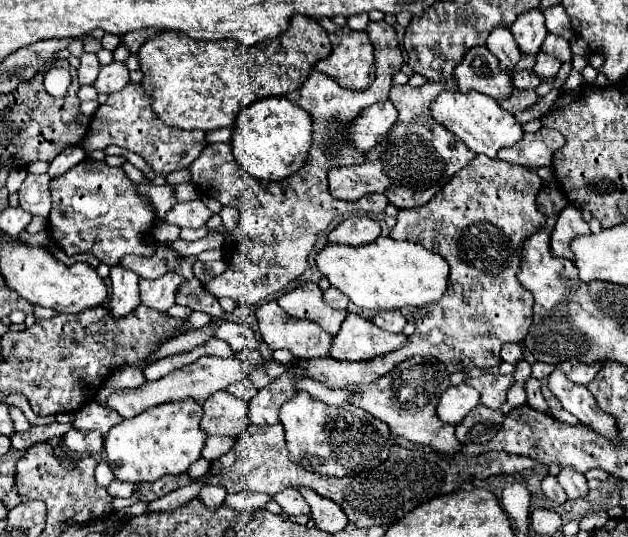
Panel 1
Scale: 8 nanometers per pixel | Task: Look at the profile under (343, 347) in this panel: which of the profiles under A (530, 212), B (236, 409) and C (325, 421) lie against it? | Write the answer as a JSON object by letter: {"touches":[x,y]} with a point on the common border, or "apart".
{"A":{"touches":[368,358]},"B":"apart","C":"apart"}

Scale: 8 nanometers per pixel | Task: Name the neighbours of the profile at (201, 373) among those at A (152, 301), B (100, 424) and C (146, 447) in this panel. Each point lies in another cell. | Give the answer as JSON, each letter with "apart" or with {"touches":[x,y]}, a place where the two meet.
{"A":"apart","B":{"touches":[113,410]},"C":{"touches":[163,404]}}

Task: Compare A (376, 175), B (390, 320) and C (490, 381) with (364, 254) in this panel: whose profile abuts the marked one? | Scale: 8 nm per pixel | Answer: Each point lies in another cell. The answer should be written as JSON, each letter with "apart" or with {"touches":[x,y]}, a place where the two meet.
{"A":"apart","B":{"touches":[387,309]},"C":"apart"}

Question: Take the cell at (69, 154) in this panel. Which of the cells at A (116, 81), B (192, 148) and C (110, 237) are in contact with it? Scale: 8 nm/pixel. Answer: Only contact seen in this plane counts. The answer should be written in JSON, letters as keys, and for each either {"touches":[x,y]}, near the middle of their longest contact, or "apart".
{"A":"apart","B":{"touches":[82,149]},"C":{"touches":[68,169]}}

